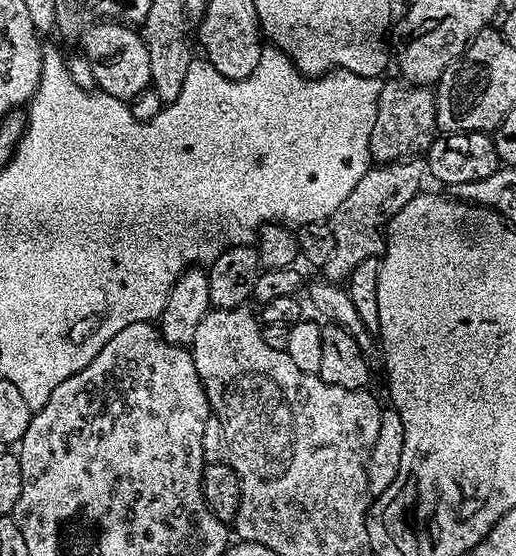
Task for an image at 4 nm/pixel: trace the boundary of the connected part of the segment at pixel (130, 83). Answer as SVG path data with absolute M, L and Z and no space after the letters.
M102 22L80 35L81 50L89 61L89 70L97 81L95 86L100 93L130 100L150 89L151 59L147 56L147 44L144 37L133 30L136 29L129 24Z

